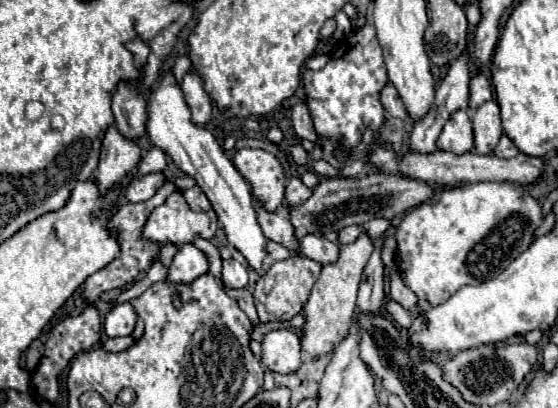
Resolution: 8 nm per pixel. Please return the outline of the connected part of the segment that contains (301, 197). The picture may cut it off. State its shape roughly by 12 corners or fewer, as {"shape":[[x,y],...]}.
{"shape":[[299,178],[285,186],[289,208],[301,206],[311,190]]}

